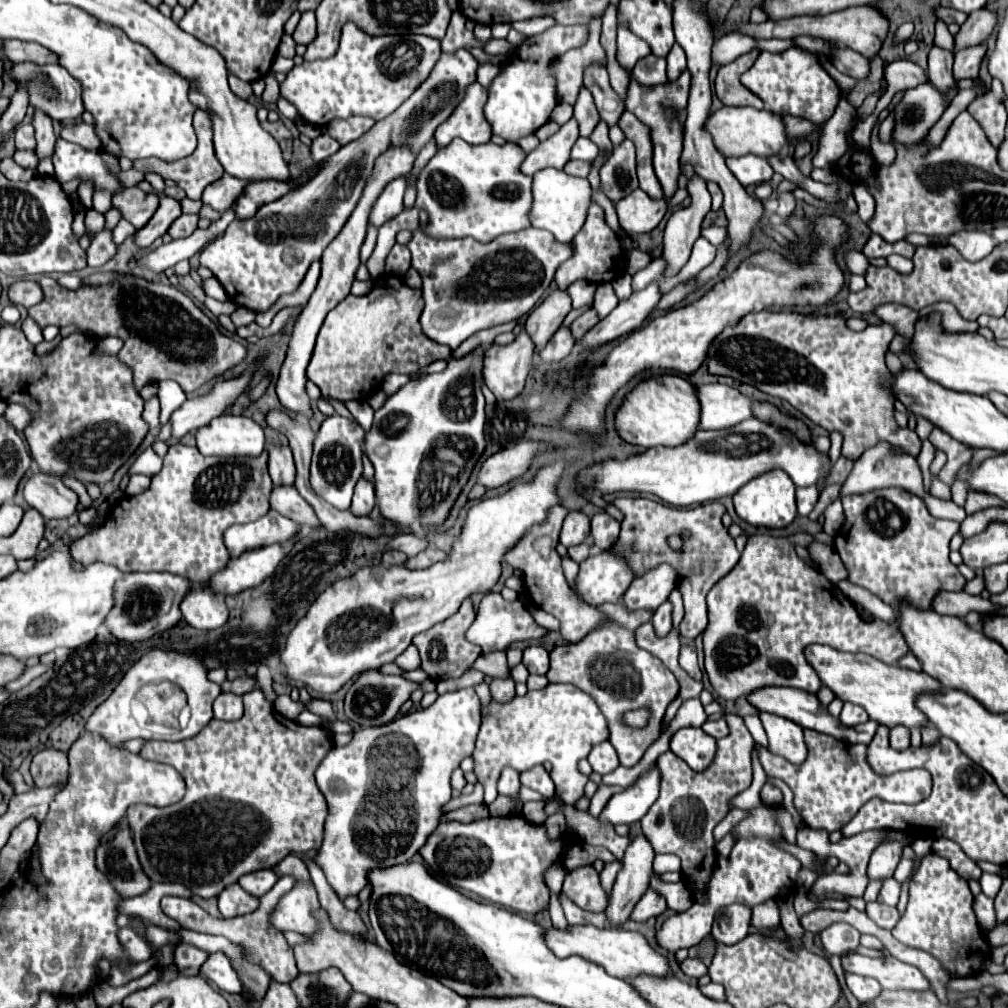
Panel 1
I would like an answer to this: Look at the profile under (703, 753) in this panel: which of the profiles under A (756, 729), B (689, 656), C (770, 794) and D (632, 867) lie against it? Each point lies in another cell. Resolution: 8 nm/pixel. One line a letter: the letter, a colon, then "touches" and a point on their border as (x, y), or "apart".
A: apart
B: apart
C: apart
D: apart

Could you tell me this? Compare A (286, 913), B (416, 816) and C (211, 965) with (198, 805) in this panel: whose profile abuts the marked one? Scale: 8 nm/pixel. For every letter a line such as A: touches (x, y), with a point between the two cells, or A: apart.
A: apart
B: touches (323, 796)
C: apart

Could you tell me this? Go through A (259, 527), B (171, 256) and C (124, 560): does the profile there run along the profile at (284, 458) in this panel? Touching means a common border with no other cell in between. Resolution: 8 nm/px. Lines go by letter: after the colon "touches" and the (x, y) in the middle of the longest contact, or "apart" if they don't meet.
A: apart
B: apart
C: touches (267, 467)

